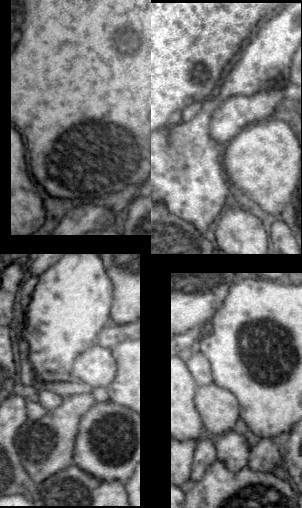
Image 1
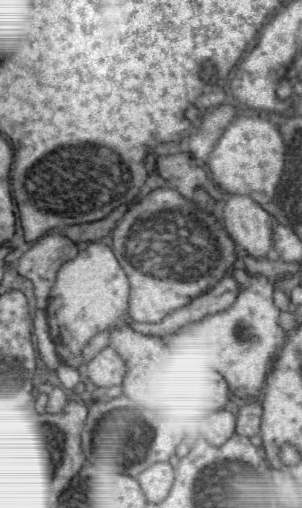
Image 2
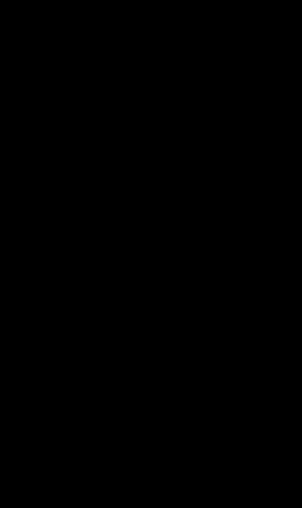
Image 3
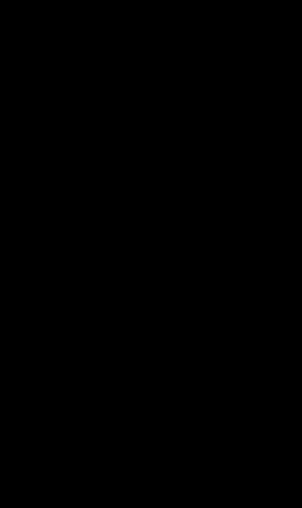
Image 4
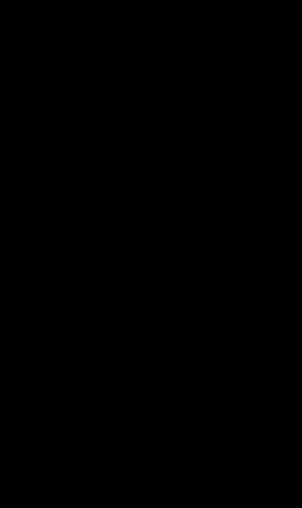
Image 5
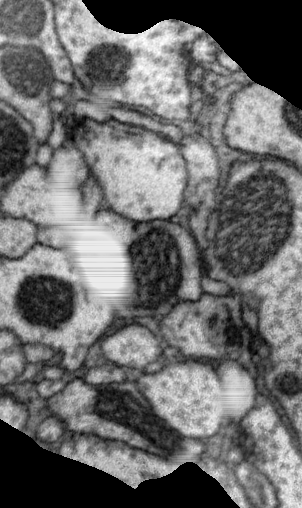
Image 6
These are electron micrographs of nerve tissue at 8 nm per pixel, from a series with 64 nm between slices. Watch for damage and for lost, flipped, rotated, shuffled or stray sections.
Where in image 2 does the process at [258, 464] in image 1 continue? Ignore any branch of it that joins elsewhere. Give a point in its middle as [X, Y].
[248, 423]

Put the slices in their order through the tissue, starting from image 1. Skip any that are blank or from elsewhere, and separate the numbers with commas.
1, 6, 2

